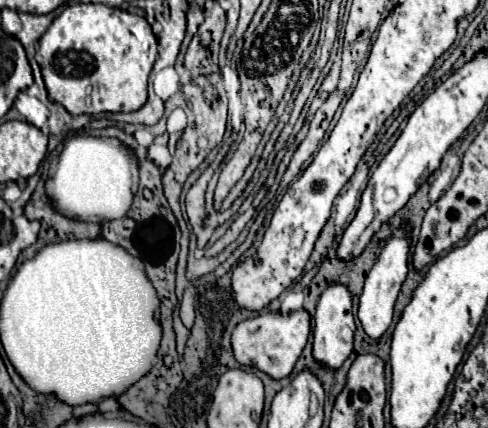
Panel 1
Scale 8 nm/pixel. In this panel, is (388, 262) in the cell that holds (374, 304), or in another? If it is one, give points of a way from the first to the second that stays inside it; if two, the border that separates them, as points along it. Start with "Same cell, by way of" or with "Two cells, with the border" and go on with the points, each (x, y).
Same cell, by way of (372, 289)

